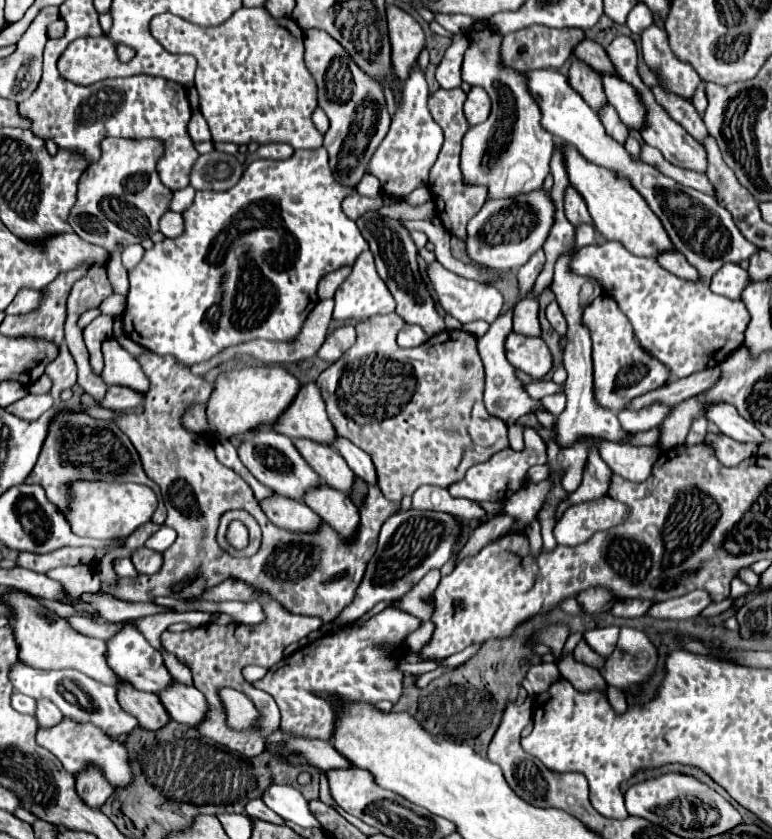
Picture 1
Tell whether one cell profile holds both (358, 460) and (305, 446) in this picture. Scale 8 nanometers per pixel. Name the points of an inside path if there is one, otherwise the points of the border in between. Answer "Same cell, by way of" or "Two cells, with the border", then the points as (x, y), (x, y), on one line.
Two cells, with the border (329, 446), (336, 449), (342, 455), (348, 467), (350, 467), (355, 475)

